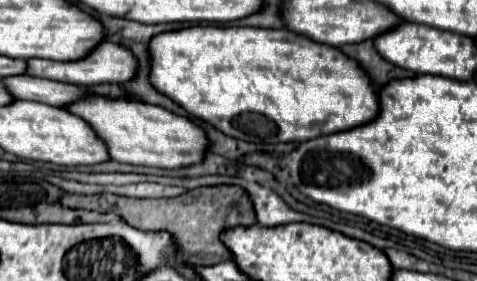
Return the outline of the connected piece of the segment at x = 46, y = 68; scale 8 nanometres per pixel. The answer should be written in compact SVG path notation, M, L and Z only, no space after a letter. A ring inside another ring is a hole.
M100 42L88 56L80 60L46 60L46 58L28 58L26 62L26 74L40 76L48 80L58 80L66 84L78 84L78 86L92 86L92 84L106 84L106 82L126 82L132 78L136 70L136 58L122 46L112 42Z

